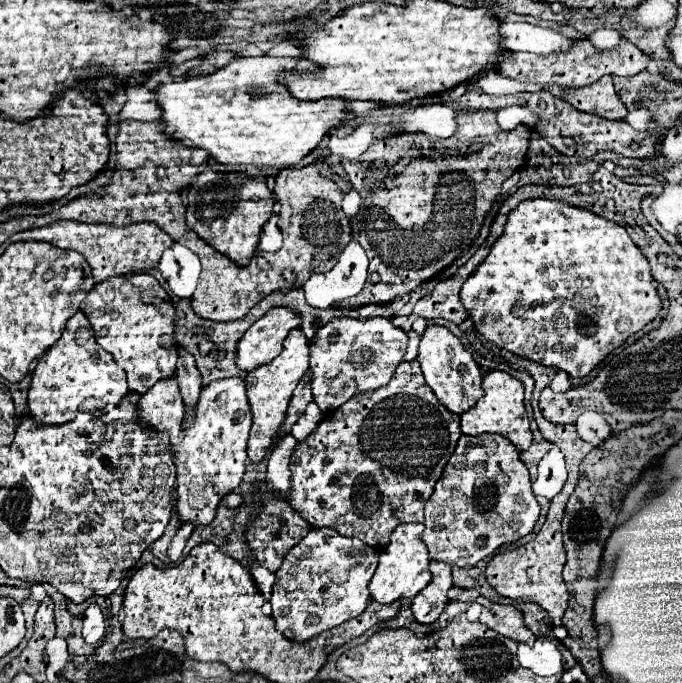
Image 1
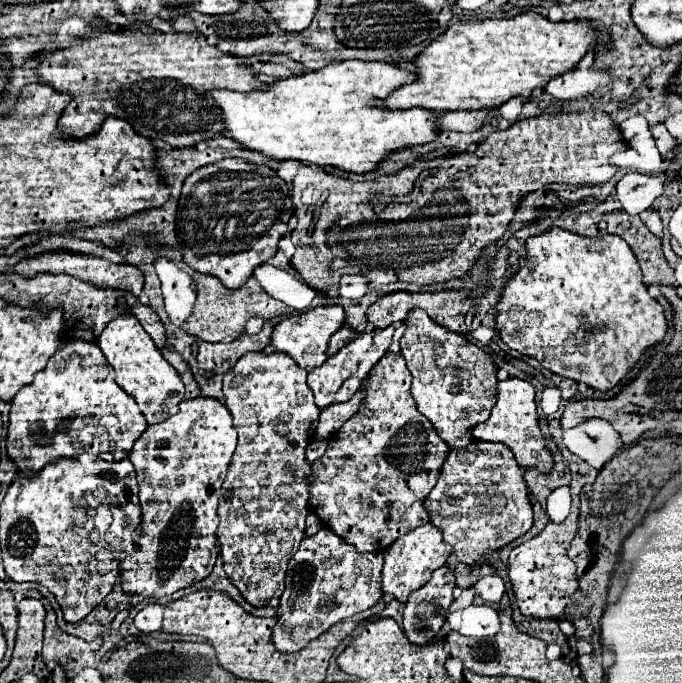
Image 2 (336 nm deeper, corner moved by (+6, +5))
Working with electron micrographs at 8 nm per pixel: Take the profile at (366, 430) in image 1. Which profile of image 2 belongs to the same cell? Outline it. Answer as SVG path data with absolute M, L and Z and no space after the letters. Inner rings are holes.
M388 352L370 370L364 380L366 400L360 410L342 424L340 432L330 440L326 454L312 464L314 478L310 486L310 508L322 520L322 524L338 534L342 540L356 546L358 552L384 552L394 540L406 532L426 524L430 514L424 508L424 500L438 482L442 464L450 452L430 426L430 422L416 410L414 398L410 396L410 370L402 354Z

